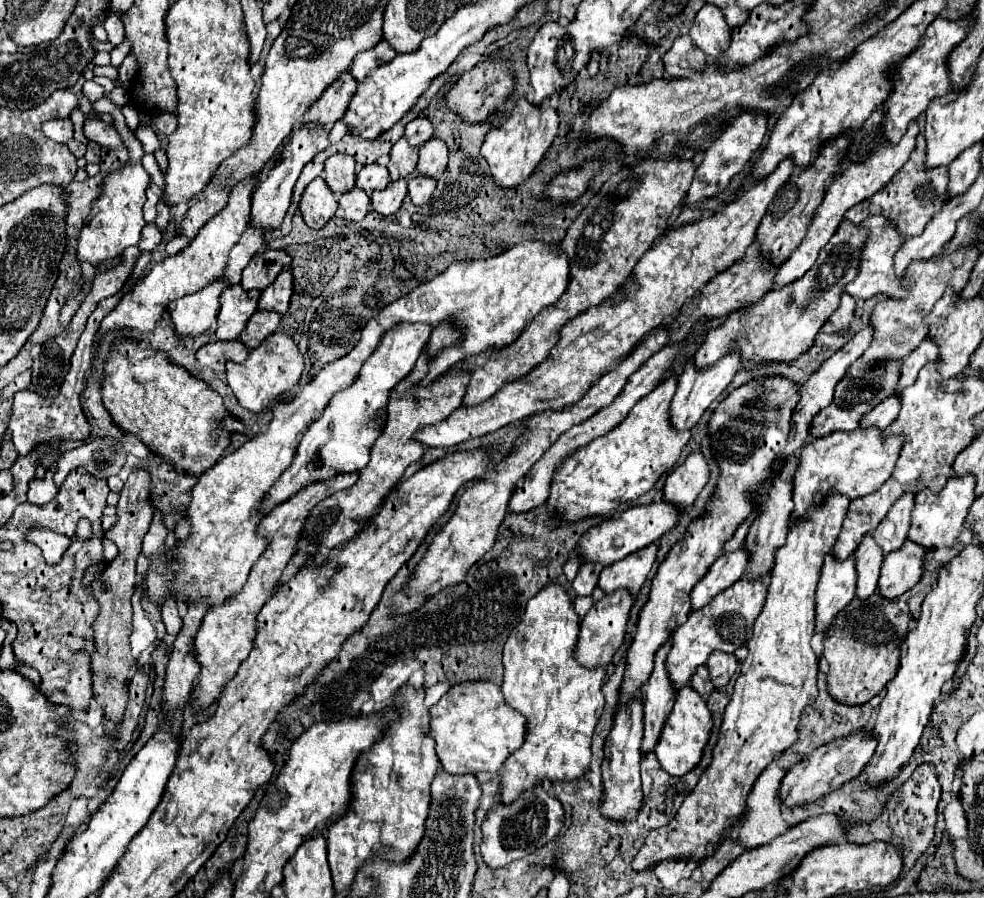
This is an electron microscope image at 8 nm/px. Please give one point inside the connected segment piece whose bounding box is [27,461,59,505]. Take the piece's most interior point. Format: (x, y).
(42, 490)

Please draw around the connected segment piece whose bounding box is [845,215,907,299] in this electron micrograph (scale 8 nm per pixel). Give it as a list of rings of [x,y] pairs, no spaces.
[[[881,215],[867,217],[867,221],[863,221],[861,227],[865,227],[869,231],[867,245],[863,245],[863,257],[861,257],[859,273],[857,273],[855,281],[847,283],[845,291],[851,297],[855,297],[855,299],[871,299],[875,295],[885,295],[885,297],[891,299],[891,297],[903,297],[903,295],[907,295],[907,291],[903,291],[903,287],[899,285],[901,279],[897,279],[895,271],[893,271],[893,255],[897,253],[897,249],[903,243],[903,237],[897,231],[897,227],[889,219],[885,219]]]

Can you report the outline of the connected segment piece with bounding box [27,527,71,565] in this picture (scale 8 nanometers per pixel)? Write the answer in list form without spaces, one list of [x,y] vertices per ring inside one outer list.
[[[33,527],[27,531],[27,541],[35,543],[43,555],[45,555],[45,561],[49,565],[55,565],[61,561],[65,549],[69,547],[69,537],[63,537],[61,533],[55,533],[51,529],[43,529],[43,527]]]

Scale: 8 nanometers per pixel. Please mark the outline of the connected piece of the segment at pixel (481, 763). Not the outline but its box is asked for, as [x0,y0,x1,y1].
[431,681,527,773]

